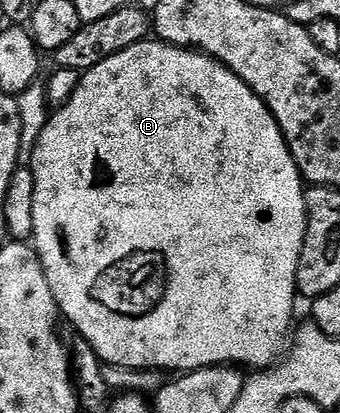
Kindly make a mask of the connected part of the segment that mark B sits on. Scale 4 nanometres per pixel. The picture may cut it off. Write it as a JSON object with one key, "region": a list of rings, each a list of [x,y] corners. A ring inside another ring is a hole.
{"region":[[[149,38],[122,50],[113,56],[107,56],[98,66],[94,66],[80,77],[73,96],[67,104],[57,107],[49,115],[42,130],[41,136],[34,146],[30,169],[34,178],[34,202],[33,202],[33,234],[32,240],[40,261],[42,270],[46,274],[46,282],[50,282],[50,290],[56,299],[56,305],[60,307],[60,315],[65,321],[68,320],[77,328],[79,339],[85,340],[95,350],[105,365],[117,364],[120,368],[165,368],[168,374],[183,374],[185,372],[196,372],[200,368],[219,368],[221,366],[239,366],[244,370],[263,370],[280,363],[282,357],[290,347],[290,333],[294,328],[292,315],[296,312],[296,275],[298,274],[298,262],[302,254],[302,246],[306,238],[306,226],[308,225],[308,211],[306,210],[306,181],[300,174],[300,167],[294,162],[294,158],[288,149],[286,138],[278,126],[278,122],[272,117],[272,112],[263,104],[225,64],[219,60],[205,56],[202,52],[178,48],[175,44],[165,44],[159,38]]]}

